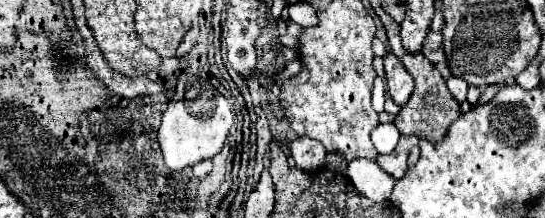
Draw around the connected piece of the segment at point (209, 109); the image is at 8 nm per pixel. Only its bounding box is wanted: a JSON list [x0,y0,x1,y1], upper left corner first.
[159,73,233,171]

